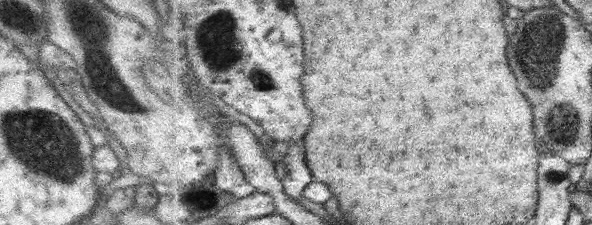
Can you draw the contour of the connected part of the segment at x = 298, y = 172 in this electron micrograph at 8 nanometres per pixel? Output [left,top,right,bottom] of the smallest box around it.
[283,142,315,201]

